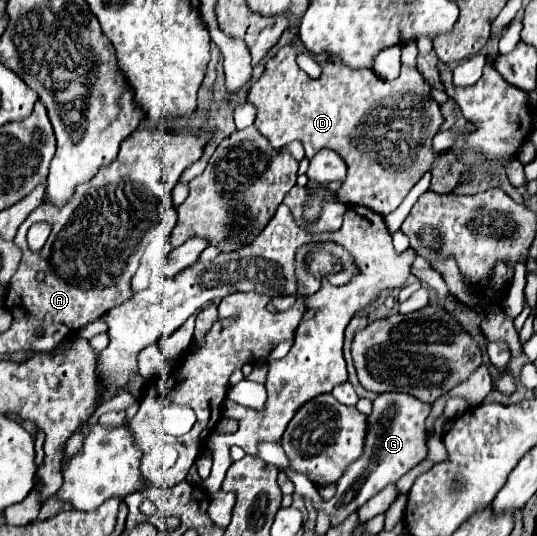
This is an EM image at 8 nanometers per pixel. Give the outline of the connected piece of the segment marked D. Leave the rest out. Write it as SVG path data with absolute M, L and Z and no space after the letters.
M297 39L281 47L279 53L267 61L261 79L251 85L247 101L257 109L255 127L275 149L301 139L309 159L327 147L337 151L345 163L349 163L349 177L337 191L343 203L359 203L379 215L389 215L401 205L405 195L427 169L433 169L431 189L437 193L451 193L457 183L463 181L465 165L461 165L453 153L439 157L431 151L431 139L439 131L443 119L437 101L433 101L429 93L421 95L423 89L415 91L415 85L407 85L405 81L403 87L411 87L405 95L411 95L411 99L417 101L409 101L409 107L393 105L391 81L379 79L371 69L353 71L339 59L321 55L317 61L323 73L319 79L313 79L299 69L299 53L309 51Z

